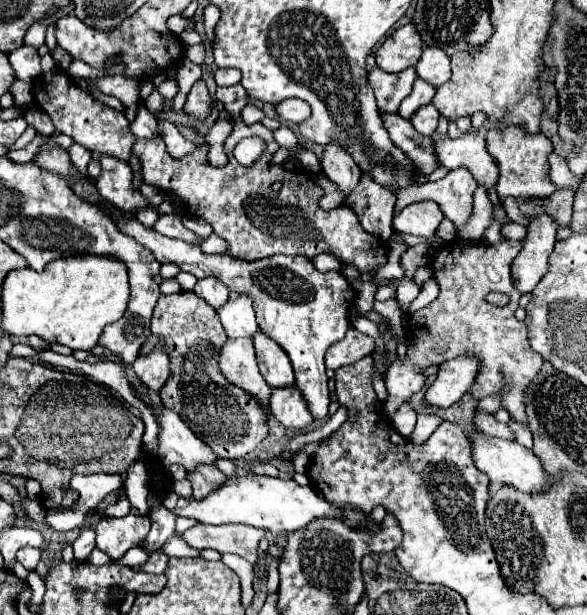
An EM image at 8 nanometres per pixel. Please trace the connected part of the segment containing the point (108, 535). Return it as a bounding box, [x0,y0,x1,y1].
[97,509,151,559]

